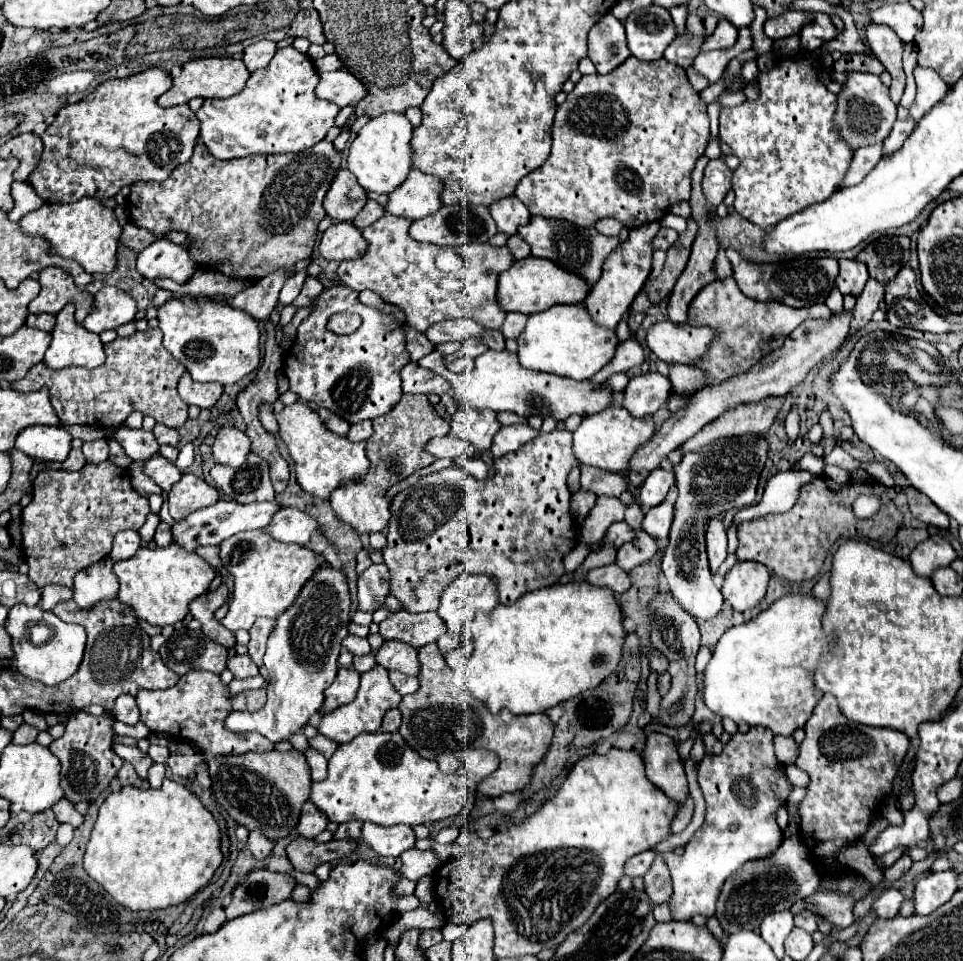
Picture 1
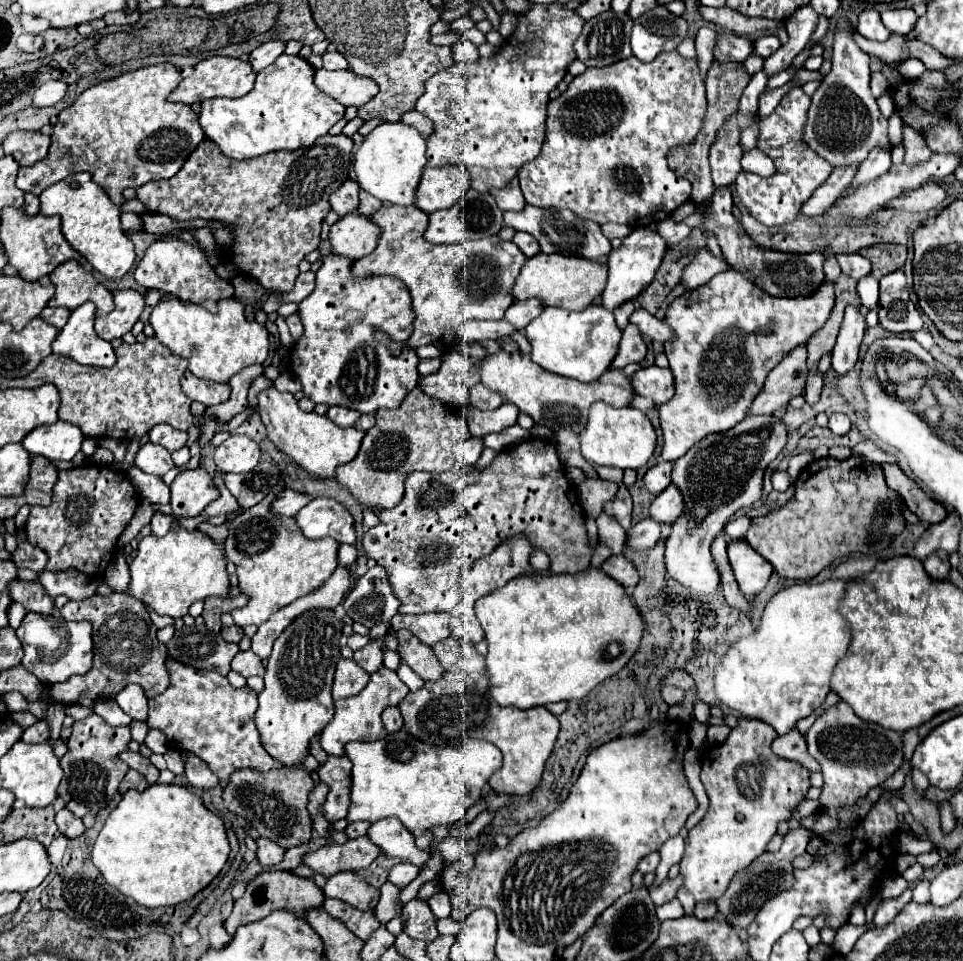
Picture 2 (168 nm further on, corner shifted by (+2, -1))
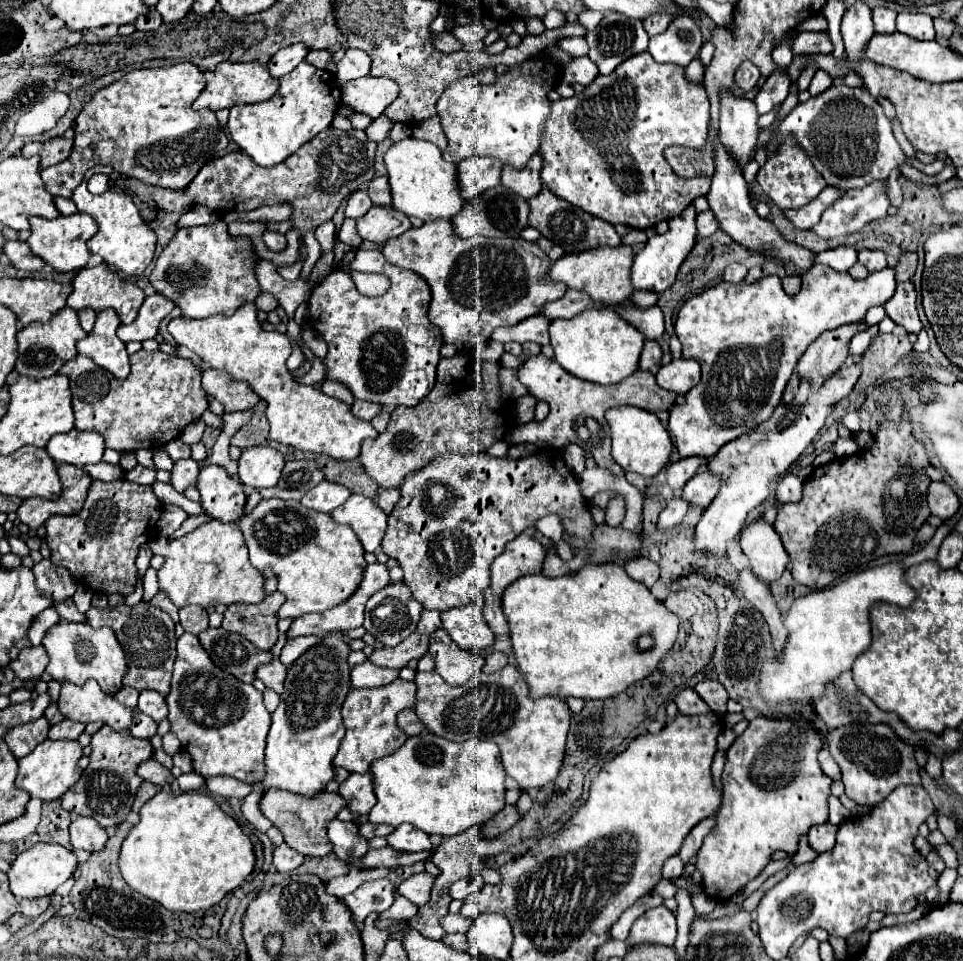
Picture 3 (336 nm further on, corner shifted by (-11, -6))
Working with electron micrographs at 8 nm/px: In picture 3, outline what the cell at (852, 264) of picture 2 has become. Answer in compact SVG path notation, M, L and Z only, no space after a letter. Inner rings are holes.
M861 249L859 251L859 263L863 263L869 271L879 271L887 267L887 259L883 251L871 251L871 249Z

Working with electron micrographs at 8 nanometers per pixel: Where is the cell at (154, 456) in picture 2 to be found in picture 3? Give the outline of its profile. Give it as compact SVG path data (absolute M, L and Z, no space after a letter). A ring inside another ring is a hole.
M193 459L187 461L175 461L173 471L171 471L171 485L183 493L187 487L197 485L197 475L199 475L199 465Z

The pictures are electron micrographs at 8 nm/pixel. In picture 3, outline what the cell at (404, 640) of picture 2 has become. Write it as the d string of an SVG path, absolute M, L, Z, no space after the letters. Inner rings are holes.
M439 629L431 635L429 653L435 657L435 671L449 683L449 685L463 685L473 675L477 675L483 665L485 657L473 651L459 649L453 639L447 635L447 631Z

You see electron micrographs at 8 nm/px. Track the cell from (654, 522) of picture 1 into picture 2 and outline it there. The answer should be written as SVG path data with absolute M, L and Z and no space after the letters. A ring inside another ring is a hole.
M670 484L662 494L656 496L656 500L650 506L650 518L660 524L672 524L684 508L682 494L674 484Z

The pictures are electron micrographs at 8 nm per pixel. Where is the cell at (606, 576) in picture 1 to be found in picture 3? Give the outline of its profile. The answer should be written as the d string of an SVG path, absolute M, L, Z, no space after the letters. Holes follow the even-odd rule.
M647 557L627 561L623 567L631 579L635 579L647 587L653 587L653 583L659 579L659 565Z

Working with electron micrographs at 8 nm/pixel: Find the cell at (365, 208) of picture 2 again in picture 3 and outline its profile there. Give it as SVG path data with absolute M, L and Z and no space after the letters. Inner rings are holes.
M375 177L369 183L369 197L375 205L391 205L391 189L387 177Z

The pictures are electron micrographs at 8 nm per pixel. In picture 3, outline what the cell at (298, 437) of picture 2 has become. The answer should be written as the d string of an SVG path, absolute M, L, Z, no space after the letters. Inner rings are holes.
M247 303L231 317L215 315L211 319L177 317L169 323L175 341L195 351L207 367L223 369L237 381L247 381L255 393L265 401L265 415L271 429L271 439L291 445L301 451L325 453L333 459L355 459L361 451L363 439L375 439L379 433L369 421L355 419L351 407L335 397L325 395L319 387L301 385L289 373L285 361L291 355L291 341L285 333L265 331L257 317L257 307Z

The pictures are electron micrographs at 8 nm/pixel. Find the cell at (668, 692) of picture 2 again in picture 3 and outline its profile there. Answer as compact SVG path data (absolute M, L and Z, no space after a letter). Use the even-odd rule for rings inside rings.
M691 687L681 689L673 701L675 701L675 705L677 705L681 715L703 715L703 713L709 713L709 705Z

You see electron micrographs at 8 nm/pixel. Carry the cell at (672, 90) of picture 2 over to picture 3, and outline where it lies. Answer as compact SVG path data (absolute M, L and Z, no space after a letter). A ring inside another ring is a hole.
M643 51L621 63L609 75L597 75L583 93L559 99L551 103L551 115L547 117L541 153L545 157L541 179L561 199L575 207L611 223L623 223L633 229L647 229L659 221L669 221L679 215L695 197L707 195L711 179L677 177L663 157L663 149L669 145L683 145L691 149L703 149L709 125L709 99L705 87L697 87L685 79L685 69L675 65L659 65Z

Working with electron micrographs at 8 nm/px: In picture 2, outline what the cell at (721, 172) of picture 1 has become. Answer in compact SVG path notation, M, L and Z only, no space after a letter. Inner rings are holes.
M730 120L726 128L722 128L716 136L716 142L710 148L710 168L712 168L712 182L716 188L730 186L738 172L742 170L740 158L742 148L738 144L740 134L734 128L734 122Z

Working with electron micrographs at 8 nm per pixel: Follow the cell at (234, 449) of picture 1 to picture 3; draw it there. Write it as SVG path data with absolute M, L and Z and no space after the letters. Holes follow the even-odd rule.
M249 447L239 457L239 479L255 489L275 487L283 471L285 459L271 447Z

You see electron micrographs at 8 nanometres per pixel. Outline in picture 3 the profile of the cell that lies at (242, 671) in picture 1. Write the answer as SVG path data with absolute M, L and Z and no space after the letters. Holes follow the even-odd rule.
M273 659L271 663L257 669L257 677L265 683L265 687L273 689L275 693L283 693L283 681L287 677L287 667L279 659Z

